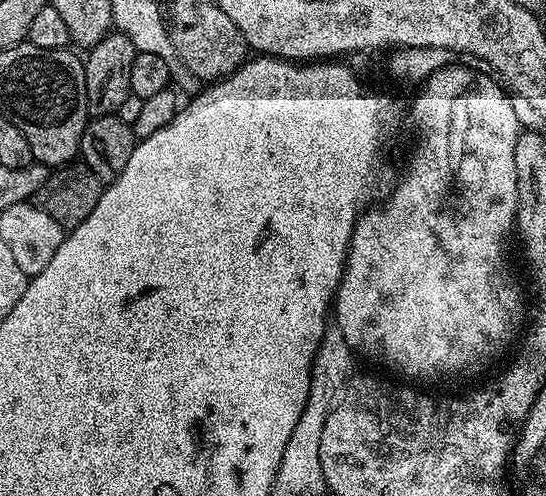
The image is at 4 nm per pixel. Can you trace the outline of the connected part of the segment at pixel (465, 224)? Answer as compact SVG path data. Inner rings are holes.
M451 63L438 69L425 81L414 97L414 106L409 106L408 117L414 120L418 138L410 153L410 162L394 189L394 194L386 201L382 210L371 208L363 212L354 224L354 234L350 236L350 248L346 250L346 270L342 272L342 282L334 294L332 317L336 328L344 335L348 347L355 354L371 357L406 377L426 381L429 377L450 377L462 373L469 365L478 365L497 353L502 353L518 337L522 329L522 297L514 286L512 278L506 274L506 240L516 229L518 216L518 192L516 191L516 139L520 132L518 109L513 105L511 94L489 72L477 73L466 65Z

